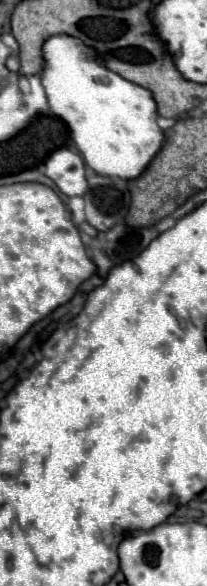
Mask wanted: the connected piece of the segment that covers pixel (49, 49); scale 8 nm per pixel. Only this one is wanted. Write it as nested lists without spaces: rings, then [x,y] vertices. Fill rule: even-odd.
[[[70,36],[48,38],[44,44],[44,60],[46,64],[40,78],[42,86],[46,88],[50,110],[68,124],[70,136],[82,152],[84,162],[100,176],[112,176],[122,180],[138,178],[148,168],[150,160],[156,156],[164,142],[164,134],[156,124],[158,112],[152,94],[146,88],[124,80],[116,72],[106,70],[94,52],[88,52],[88,48],[80,44],[80,40],[72,40]]]

